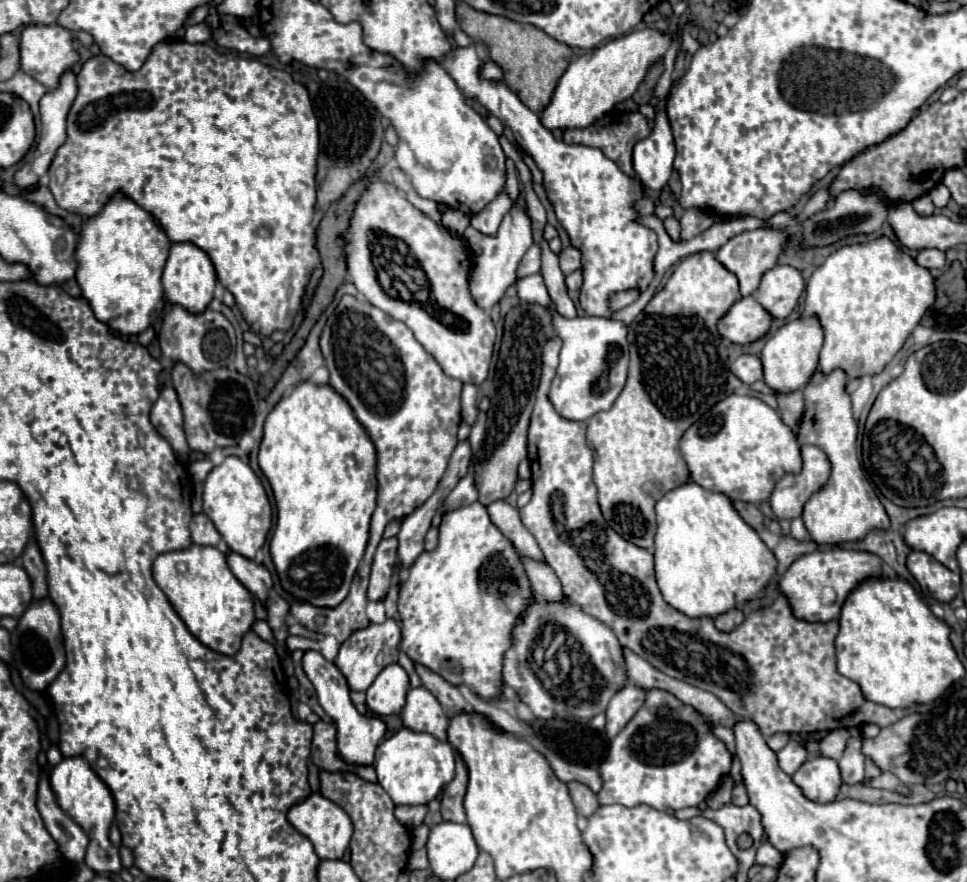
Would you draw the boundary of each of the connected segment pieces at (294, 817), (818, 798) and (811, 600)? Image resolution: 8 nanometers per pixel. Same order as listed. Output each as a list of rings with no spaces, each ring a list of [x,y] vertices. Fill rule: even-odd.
[[[310,793],[304,801],[296,803],[288,811],[288,821],[292,823],[292,827],[296,831],[300,831],[304,837],[308,837],[312,841],[316,855],[320,859],[342,859],[342,855],[350,843],[350,837],[352,837],[352,821],[342,811],[342,807],[338,807],[334,801],[326,799],[320,793]]]
[[[812,757],[792,775],[792,781],[814,803],[830,803],[840,791],[840,769],[834,759]]]
[[[818,549],[796,559],[790,569],[780,579],[780,591],[790,599],[792,613],[804,621],[834,621],[838,619],[838,611],[850,595],[850,587],[854,583],[862,583],[866,575],[884,575],[882,561],[868,551],[854,549]],[[832,593],[832,597],[828,597]]]

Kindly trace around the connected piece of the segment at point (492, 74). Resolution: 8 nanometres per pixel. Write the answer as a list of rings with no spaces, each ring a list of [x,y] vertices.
[[[486,59],[486,61],[482,63],[482,71],[480,71],[480,75],[482,75],[482,79],[502,81],[502,69],[500,69],[494,61],[490,61],[490,59]]]

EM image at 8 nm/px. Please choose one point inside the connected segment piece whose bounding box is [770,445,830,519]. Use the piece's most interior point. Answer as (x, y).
(788, 498)

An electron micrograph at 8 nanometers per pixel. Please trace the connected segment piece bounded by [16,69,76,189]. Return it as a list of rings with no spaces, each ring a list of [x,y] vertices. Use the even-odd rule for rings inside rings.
[[[68,69],[68,71],[62,73],[58,87],[52,89],[52,91],[48,91],[48,93],[40,99],[42,135],[40,135],[40,141],[38,141],[38,145],[36,145],[36,151],[34,151],[32,159],[30,159],[28,163],[24,163],[24,167],[16,173],[16,185],[30,189],[34,183],[38,183],[40,175],[48,171],[50,161],[52,161],[56,149],[66,141],[66,115],[68,115],[68,109],[70,109],[74,97],[76,97],[76,75],[72,73],[72,69]]]

